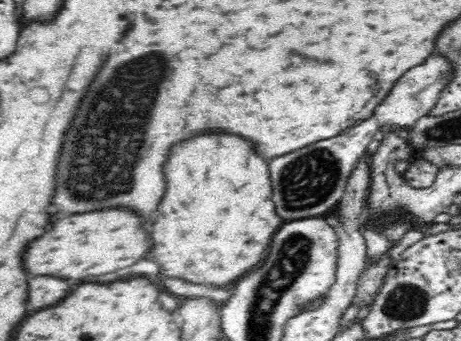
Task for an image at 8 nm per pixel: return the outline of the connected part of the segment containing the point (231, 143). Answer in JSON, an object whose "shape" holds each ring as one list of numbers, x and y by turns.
{"shape":[[226,131,196,133,172,147,168,161,164,161,166,191,160,199,158,219,152,227,152,255,156,255,162,263,164,275,228,287,226,283,244,275,250,267,262,261,272,235,284,222,276,212,272,198,272,178,268,165,268,159,258,153,256,143,248,143,242,135]]}

